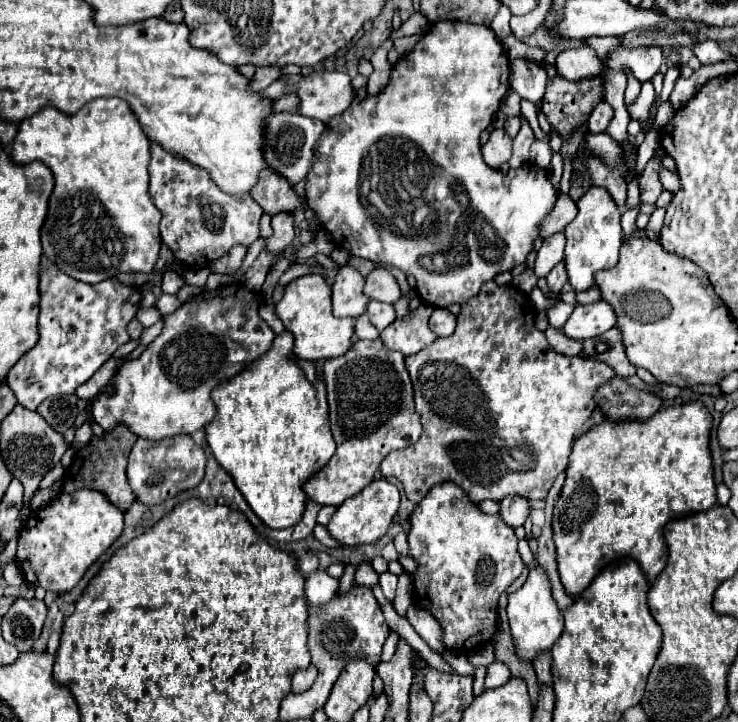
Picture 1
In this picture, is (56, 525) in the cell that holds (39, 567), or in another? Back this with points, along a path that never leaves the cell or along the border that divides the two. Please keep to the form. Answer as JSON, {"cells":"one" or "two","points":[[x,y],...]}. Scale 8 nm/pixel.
{"cells":"one","points":[[37,564],[43,527]]}

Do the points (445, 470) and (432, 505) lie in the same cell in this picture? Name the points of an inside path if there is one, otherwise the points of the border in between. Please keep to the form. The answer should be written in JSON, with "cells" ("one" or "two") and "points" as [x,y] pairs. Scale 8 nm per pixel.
{"cells":"two","points":[[417,503],[425,499],[431,488],[438,487],[442,483],[456,484],[456,487],[462,488],[466,494]]}

